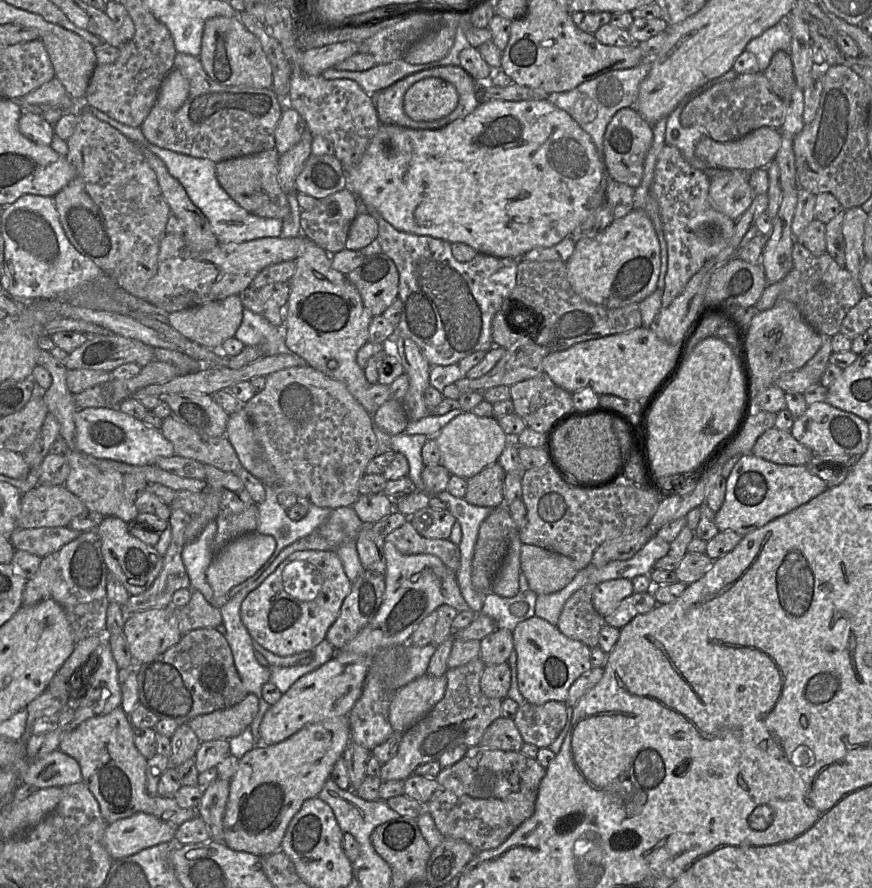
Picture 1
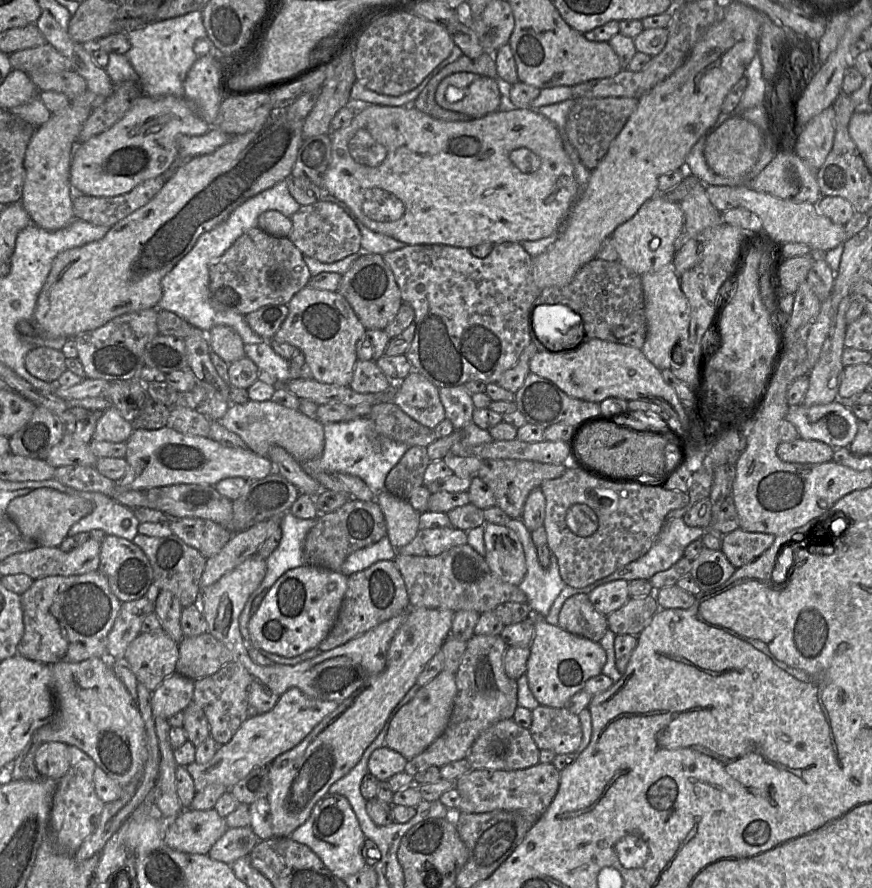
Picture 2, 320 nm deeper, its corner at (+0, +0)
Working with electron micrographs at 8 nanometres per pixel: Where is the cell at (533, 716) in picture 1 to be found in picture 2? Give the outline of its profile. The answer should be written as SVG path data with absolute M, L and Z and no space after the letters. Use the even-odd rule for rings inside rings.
M539 705L531 710L530 734L540 750L550 750L555 754L575 752L582 739L582 727L578 715L567 708L554 708Z

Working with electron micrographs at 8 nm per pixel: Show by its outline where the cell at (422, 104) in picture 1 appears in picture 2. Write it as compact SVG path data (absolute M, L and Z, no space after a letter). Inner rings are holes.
M458 72L440 82L435 92L435 101L443 109L469 118L481 118L499 110L501 93L496 79Z

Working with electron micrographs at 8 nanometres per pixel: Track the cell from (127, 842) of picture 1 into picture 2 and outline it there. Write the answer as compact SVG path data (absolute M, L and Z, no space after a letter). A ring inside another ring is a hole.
M185 809L174 820L168 821L164 841L170 848L179 852L207 855L228 829L225 818L214 809L205 811Z

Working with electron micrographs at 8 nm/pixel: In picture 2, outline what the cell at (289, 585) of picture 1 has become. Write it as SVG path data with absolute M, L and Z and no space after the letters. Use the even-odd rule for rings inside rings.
M303 565L285 572L267 591L248 622L255 648L292 658L317 648L335 624L348 577L338 571Z

